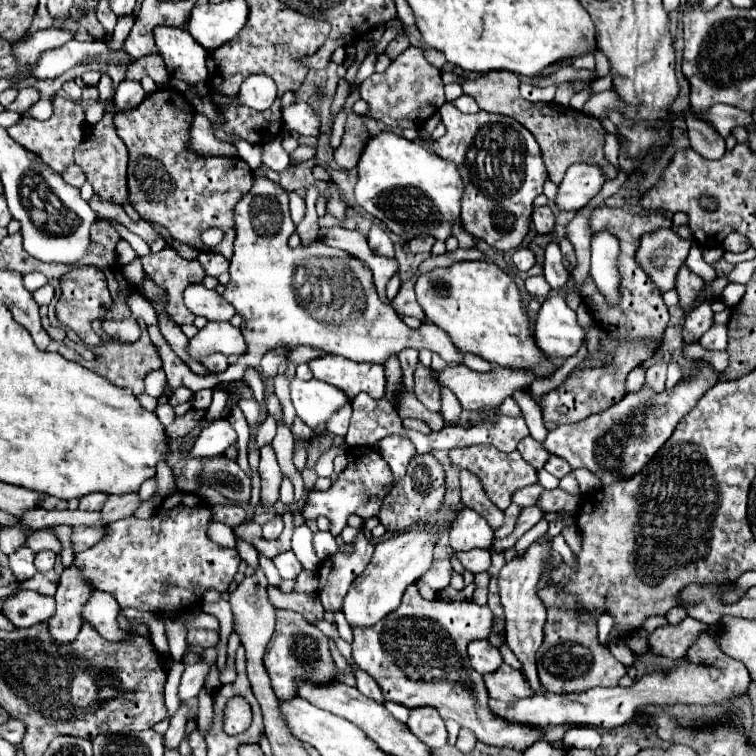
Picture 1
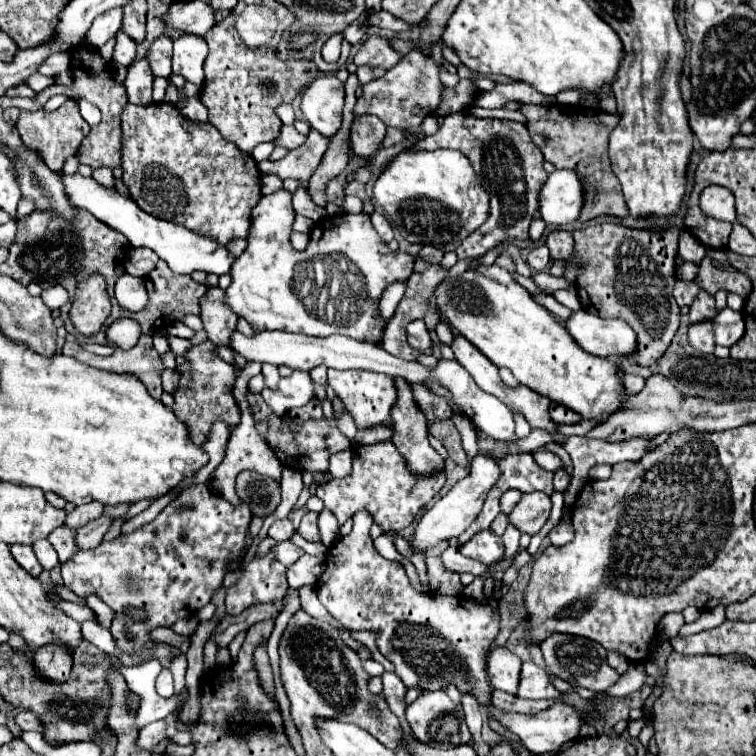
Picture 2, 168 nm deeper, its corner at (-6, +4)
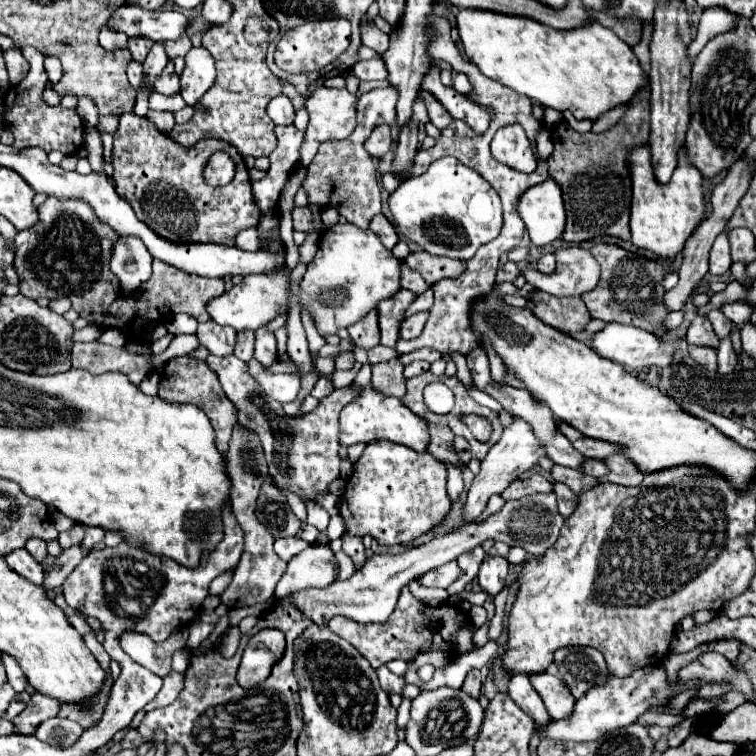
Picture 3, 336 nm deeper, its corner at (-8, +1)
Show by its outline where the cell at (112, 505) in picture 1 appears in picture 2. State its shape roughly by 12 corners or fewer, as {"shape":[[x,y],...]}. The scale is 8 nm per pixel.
{"shape":[[102,514],[78,528],[80,550],[96,548],[112,526],[112,518]]}

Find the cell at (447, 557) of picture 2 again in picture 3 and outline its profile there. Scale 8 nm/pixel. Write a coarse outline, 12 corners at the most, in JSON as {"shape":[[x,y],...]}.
{"shape":[[450,561],[424,573],[418,581],[442,587],[456,581],[458,563]]}

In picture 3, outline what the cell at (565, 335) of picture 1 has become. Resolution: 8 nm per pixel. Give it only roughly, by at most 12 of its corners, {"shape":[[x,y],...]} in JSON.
{"shape":[[608,323],[590,347],[630,369],[670,367],[676,347]]}

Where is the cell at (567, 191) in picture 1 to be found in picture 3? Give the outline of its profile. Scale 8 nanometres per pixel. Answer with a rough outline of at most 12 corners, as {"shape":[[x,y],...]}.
{"shape":[[556,181],[526,189],[516,203],[530,241],[546,247],[564,233]]}

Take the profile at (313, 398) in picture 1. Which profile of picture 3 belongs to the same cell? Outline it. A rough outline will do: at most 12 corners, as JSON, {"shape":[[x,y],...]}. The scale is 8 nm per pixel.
{"shape":[[256,359],[250,375],[266,397],[280,403],[296,399],[300,377],[274,375]]}

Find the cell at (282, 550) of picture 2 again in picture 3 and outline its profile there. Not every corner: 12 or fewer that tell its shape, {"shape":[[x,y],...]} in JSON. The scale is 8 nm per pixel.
{"shape":[[328,545],[296,555],[276,587],[282,599],[328,587],[338,561]]}

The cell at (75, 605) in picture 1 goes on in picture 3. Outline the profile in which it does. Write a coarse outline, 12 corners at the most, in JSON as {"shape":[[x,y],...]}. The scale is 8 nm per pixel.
{"shape":[[34,693],[12,719],[16,735],[34,735],[42,721],[58,715],[60,701]]}

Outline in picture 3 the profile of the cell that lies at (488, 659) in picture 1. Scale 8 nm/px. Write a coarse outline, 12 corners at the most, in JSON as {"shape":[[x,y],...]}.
{"shape":[[526,675],[508,683],[512,701],[542,729],[552,721]]}

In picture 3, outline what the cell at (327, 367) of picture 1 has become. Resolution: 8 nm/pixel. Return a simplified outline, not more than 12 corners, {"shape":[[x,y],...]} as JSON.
{"shape":[[370,385],[340,413],[340,445],[394,441],[428,449],[428,423]]}

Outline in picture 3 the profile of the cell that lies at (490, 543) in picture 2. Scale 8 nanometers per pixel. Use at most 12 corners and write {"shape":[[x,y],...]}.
{"shape":[[486,557],[478,583],[488,597],[506,587],[508,561]]}

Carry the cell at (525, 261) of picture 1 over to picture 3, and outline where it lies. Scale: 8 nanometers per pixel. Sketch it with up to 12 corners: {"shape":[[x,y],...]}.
{"shape":[[552,253],[542,255],[536,269],[540,273],[552,273],[556,259]]}

